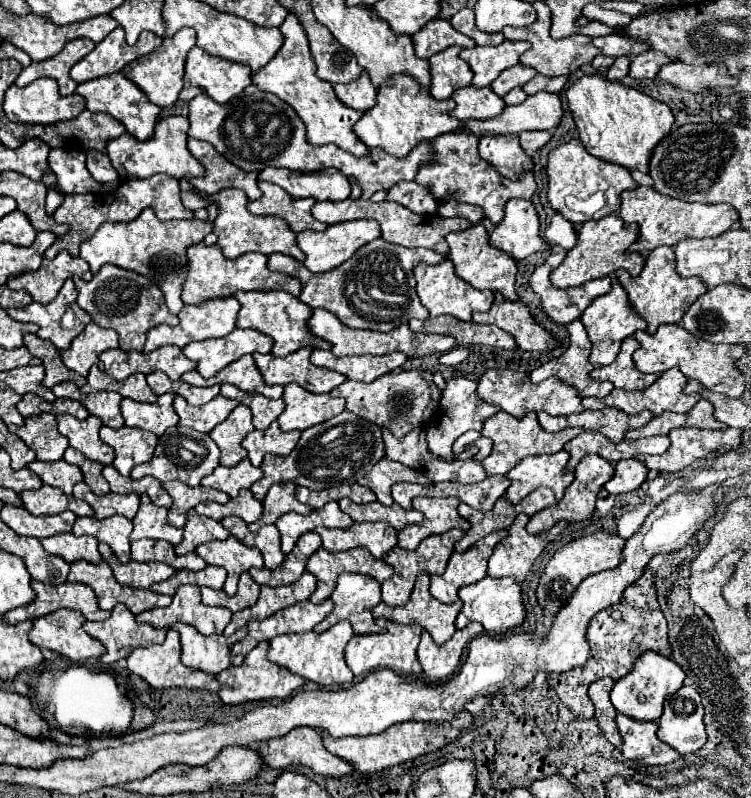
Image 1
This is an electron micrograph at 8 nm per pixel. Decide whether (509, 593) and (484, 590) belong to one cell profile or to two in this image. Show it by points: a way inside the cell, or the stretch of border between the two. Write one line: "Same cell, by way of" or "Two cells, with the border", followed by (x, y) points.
Same cell, by way of (496, 595)

